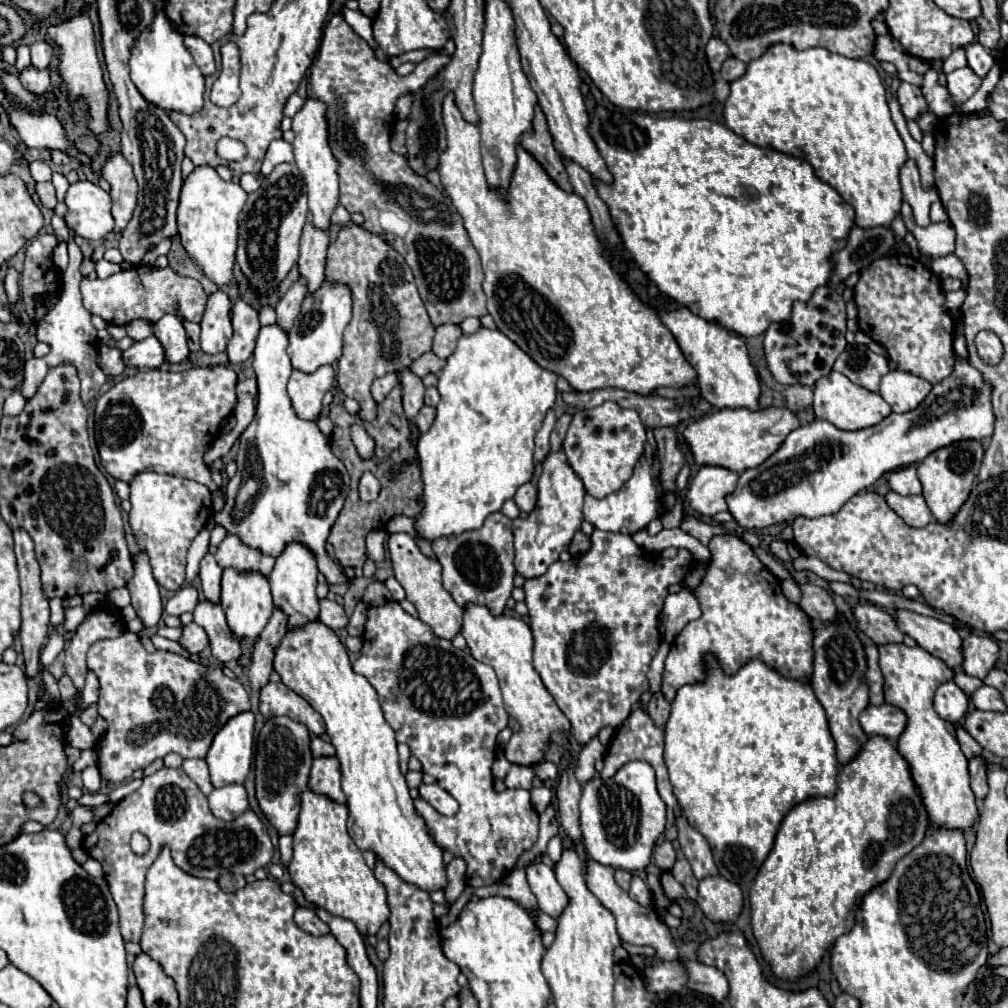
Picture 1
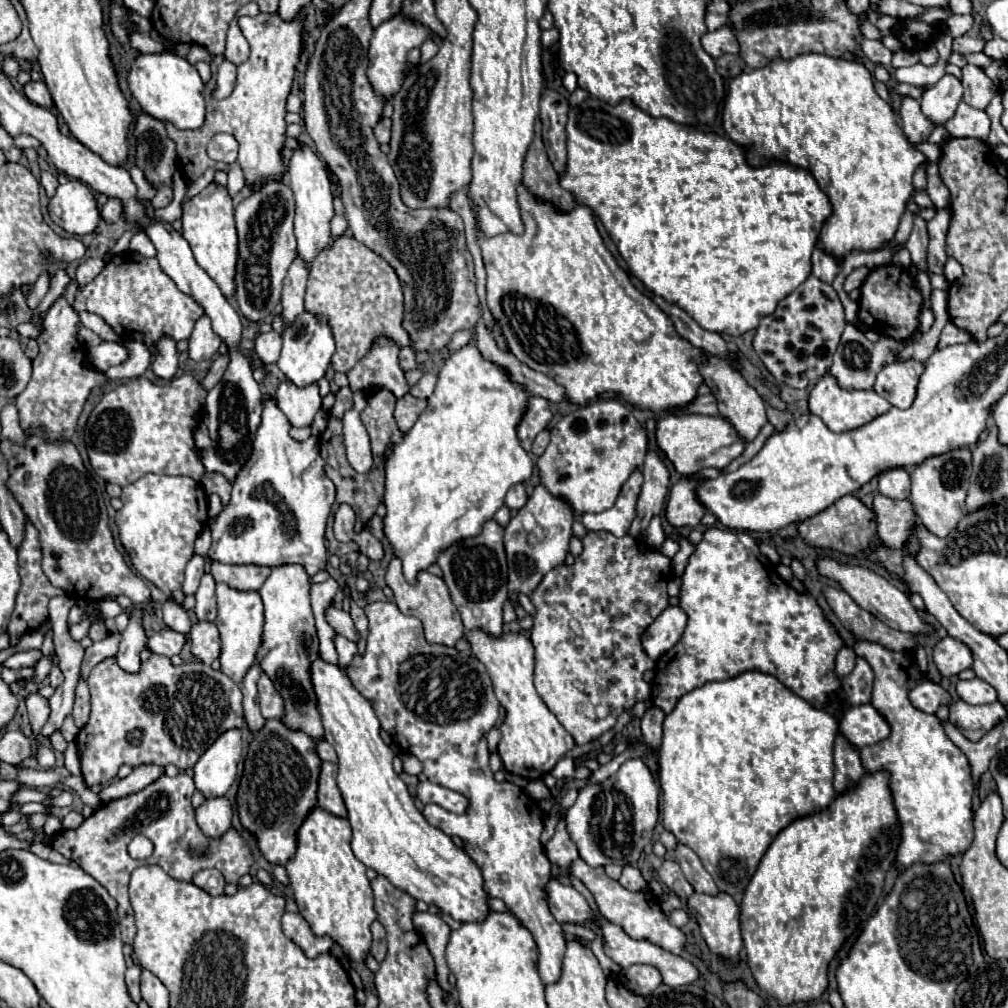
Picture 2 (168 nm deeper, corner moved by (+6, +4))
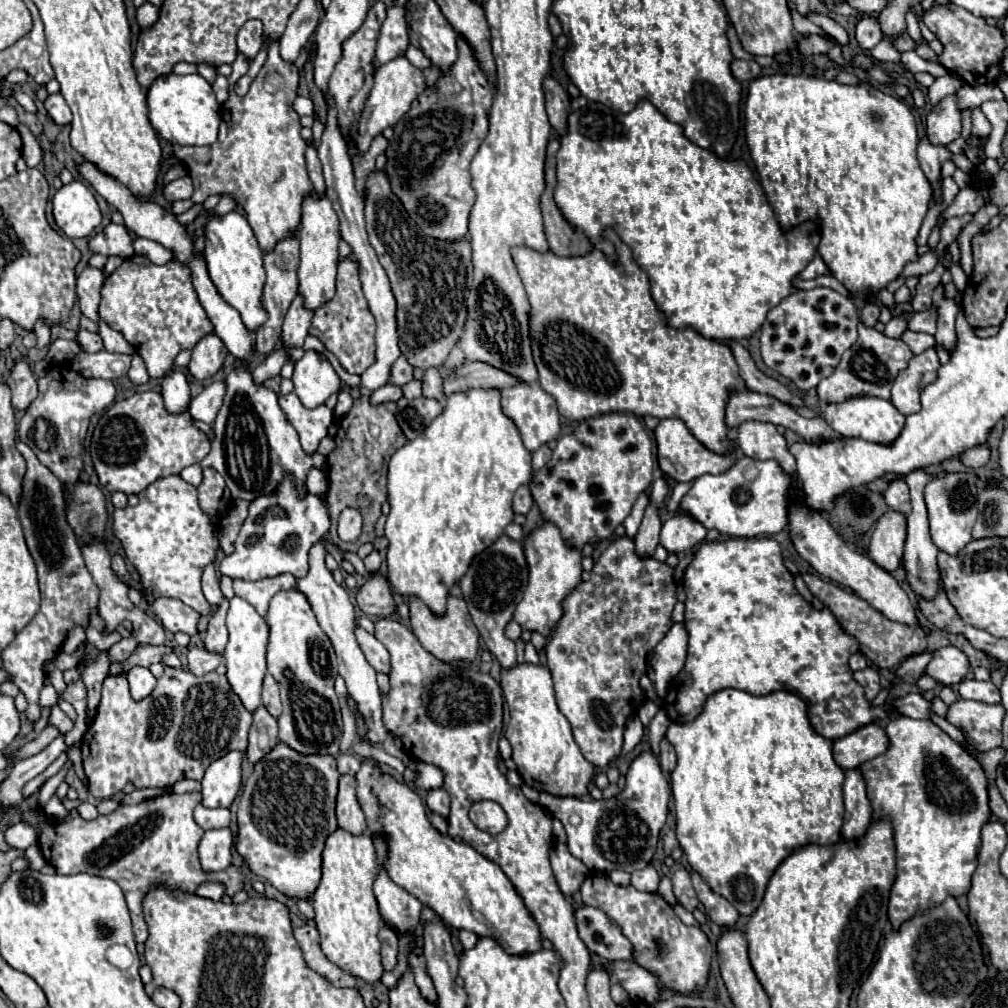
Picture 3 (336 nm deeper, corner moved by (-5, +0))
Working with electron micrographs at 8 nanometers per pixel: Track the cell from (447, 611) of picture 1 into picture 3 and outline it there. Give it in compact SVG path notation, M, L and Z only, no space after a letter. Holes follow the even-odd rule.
M450 596L446 614L434 616L428 610L428 606L424 606L424 602L420 602L418 598L410 598L410 624L412 624L412 632L416 634L416 638L424 646L424 650L428 650L438 660L442 660L442 662L456 662L456 660L474 662L476 660L480 634L470 620L470 614L468 614L464 600Z

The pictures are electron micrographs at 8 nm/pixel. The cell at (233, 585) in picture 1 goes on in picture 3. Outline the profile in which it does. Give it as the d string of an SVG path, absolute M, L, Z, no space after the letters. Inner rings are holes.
M234 596L230 600L230 610L226 616L226 628L230 634L226 652L224 652L224 664L228 668L226 676L236 692L236 696L242 700L244 708L248 712L254 712L260 706L260 692L262 692L262 678L266 674L266 644L268 644L268 624L266 620L242 598Z

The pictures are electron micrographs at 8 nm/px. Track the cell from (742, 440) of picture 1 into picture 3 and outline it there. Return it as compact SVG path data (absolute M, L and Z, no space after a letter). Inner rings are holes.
M678 418L660 420L654 430L654 438L656 438L656 450L658 450L658 464L660 464L662 472L676 482L692 482L704 474L722 474L736 462L736 452L722 456L722 454L714 454L708 448L704 448L690 434L690 430L684 426L684 422L680 422ZM676 468L680 468L680 470L676 470Z

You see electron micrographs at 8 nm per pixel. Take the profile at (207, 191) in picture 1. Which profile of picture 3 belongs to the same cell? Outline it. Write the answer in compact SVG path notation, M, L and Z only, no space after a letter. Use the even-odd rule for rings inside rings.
M228 212L222 218L212 218L204 226L206 238L206 268L208 276L214 282L218 294L240 312L240 318L248 332L256 332L268 318L266 310L262 308L262 290L266 282L264 266L262 266L262 250L256 242L256 236L248 224L248 220L238 212Z

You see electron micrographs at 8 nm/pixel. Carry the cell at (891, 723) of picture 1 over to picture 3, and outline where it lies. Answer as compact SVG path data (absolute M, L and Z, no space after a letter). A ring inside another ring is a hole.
M868 724L844 738L838 738L832 746L836 764L842 770L858 768L860 764L884 754L888 750L888 738L878 724Z

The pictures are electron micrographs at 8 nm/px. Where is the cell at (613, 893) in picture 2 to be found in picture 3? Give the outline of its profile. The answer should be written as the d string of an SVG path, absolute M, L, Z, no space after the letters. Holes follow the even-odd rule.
M594 874L584 880L580 894L586 906L600 908L620 928L632 944L632 960L652 972L664 990L680 994L704 990L710 972L712 944L700 928L682 924L672 906L658 892L648 894L638 892L634 886L616 886L608 876Z

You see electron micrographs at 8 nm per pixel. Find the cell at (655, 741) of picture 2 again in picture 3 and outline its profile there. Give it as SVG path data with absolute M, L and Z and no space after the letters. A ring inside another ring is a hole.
M666 738L660 742L660 764L662 764L662 770L668 774L676 768L676 752Z

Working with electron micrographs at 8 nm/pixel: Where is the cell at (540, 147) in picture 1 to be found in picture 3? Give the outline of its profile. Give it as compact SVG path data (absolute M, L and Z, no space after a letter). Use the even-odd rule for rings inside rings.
M552 140L548 144L546 152L546 190L542 194L542 216L544 216L544 230L550 244L550 250L556 256L586 256L592 252L588 240L578 234L562 216L554 202L554 186L556 186L556 152L558 152L558 140Z

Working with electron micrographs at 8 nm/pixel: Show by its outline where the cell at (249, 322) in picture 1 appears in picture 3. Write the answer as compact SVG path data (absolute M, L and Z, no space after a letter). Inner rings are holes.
M212 382L208 384L190 404L190 414L194 420L202 420L206 424L214 424L214 418L222 406L226 392L224 382Z

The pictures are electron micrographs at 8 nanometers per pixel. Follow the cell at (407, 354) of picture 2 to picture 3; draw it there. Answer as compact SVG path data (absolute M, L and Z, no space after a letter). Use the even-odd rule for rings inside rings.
M400 356L400 358L392 364L392 368L390 368L390 378L388 378L388 382L394 384L394 386L404 386L404 384L410 382L410 380L412 380L412 366L406 362L404 356Z

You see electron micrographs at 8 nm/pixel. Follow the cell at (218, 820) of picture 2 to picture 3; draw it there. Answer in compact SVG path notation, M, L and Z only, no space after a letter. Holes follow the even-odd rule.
M220 828L220 830L208 830L198 846L200 854L200 864L204 872L220 872L230 866L232 860L232 846L234 846L234 836L230 828Z

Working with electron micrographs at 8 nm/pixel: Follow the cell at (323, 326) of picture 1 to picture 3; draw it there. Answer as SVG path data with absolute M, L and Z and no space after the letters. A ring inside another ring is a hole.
M306 350L302 360L294 366L294 392L304 408L322 406L342 386L332 364L318 352Z

